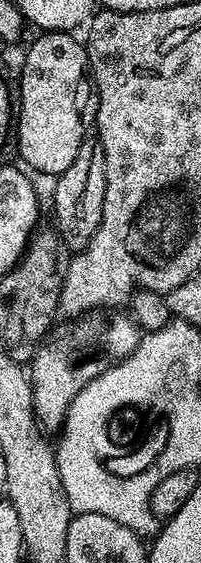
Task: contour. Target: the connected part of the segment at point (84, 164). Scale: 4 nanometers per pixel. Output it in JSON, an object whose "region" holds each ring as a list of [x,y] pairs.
{"region":[[[88,139],[81,143],[81,151],[77,151],[77,159],[65,167],[63,173],[54,178],[55,181],[55,221],[60,239],[67,244],[68,250],[82,251],[93,239],[97,227],[101,223],[105,207],[105,155],[103,144],[98,139]]]}

